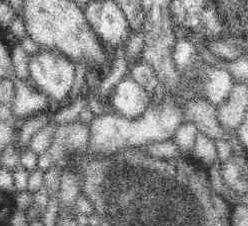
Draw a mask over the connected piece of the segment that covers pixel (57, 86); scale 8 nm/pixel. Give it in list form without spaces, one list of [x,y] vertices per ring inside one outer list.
[[[41,49],[30,56],[29,74],[37,89],[48,95],[57,107],[65,101],[75,85],[75,66],[59,50]]]

